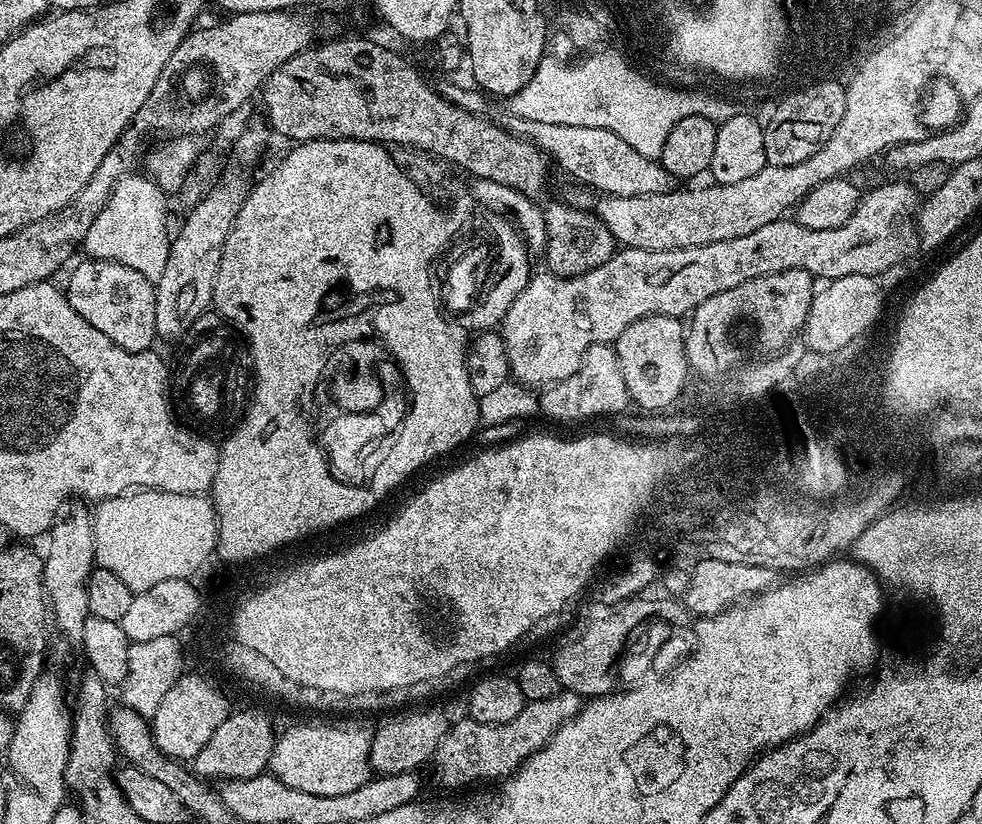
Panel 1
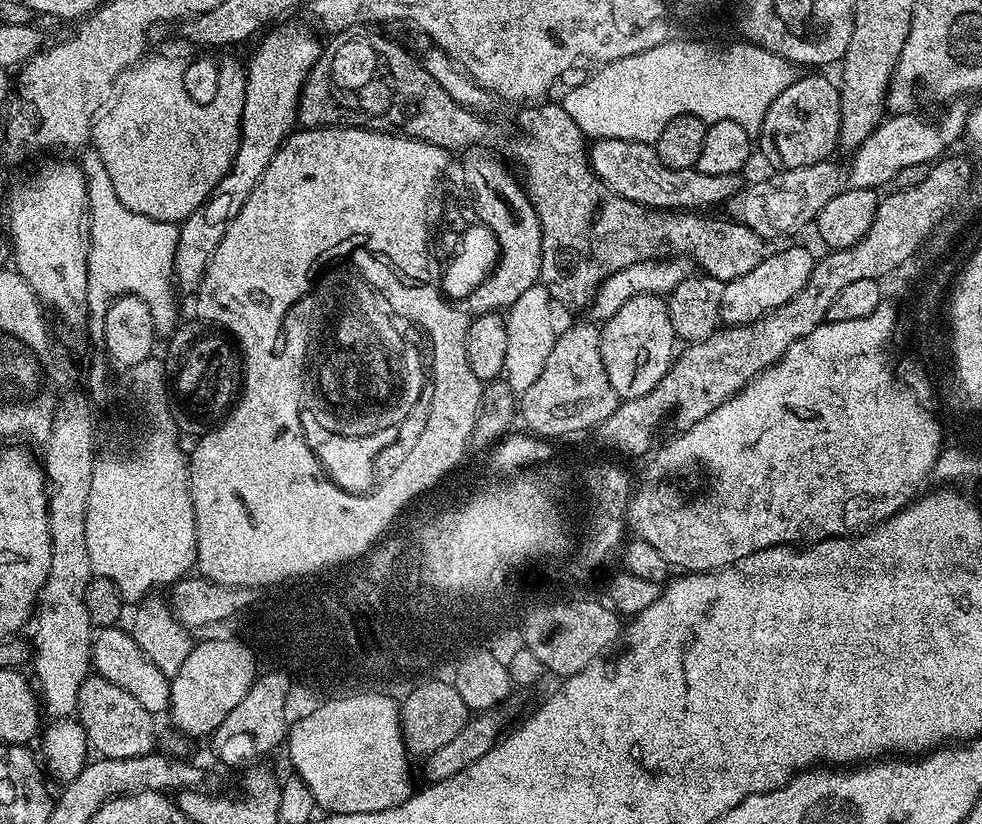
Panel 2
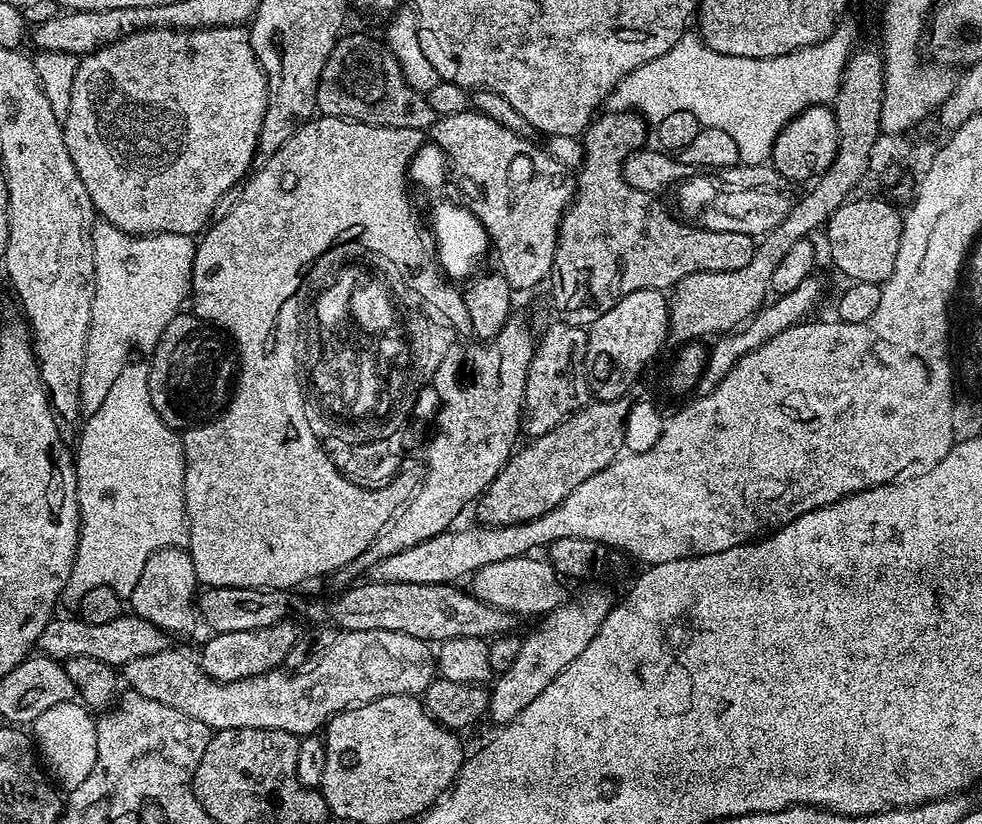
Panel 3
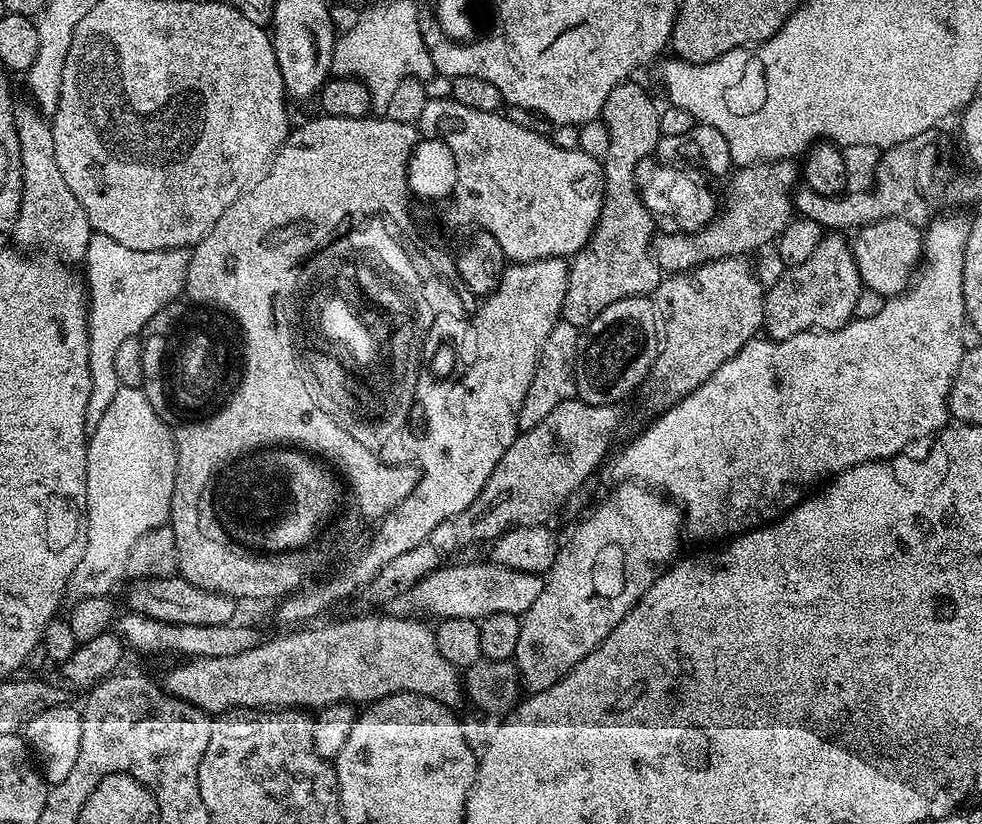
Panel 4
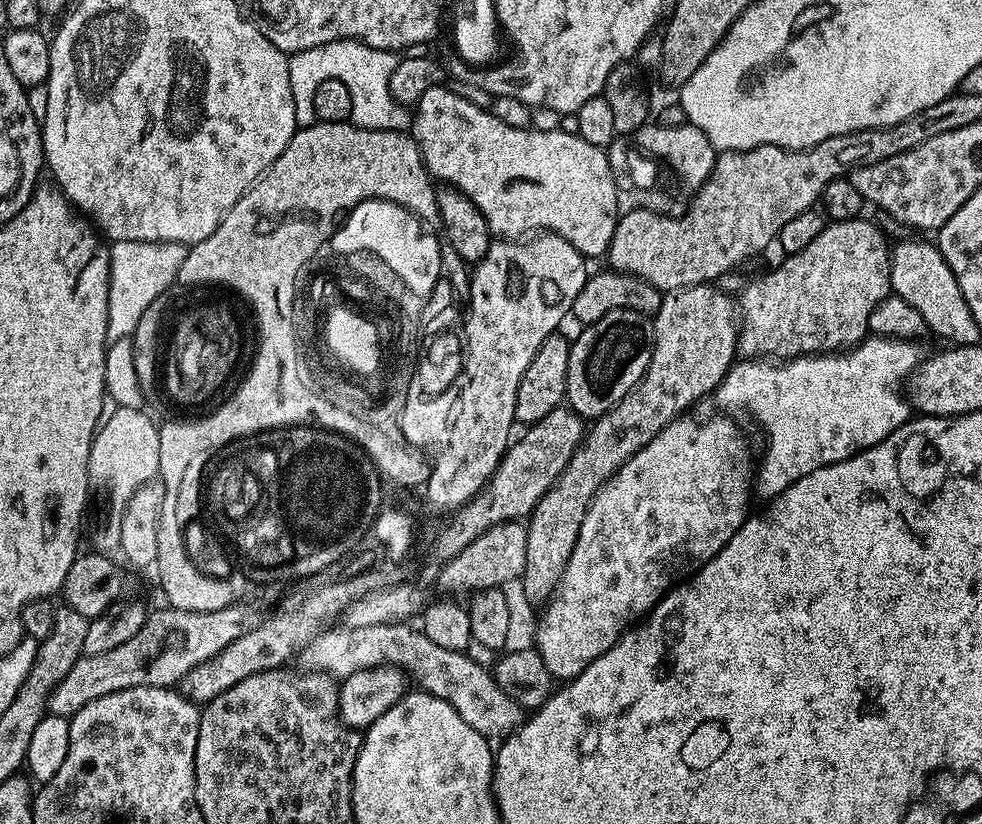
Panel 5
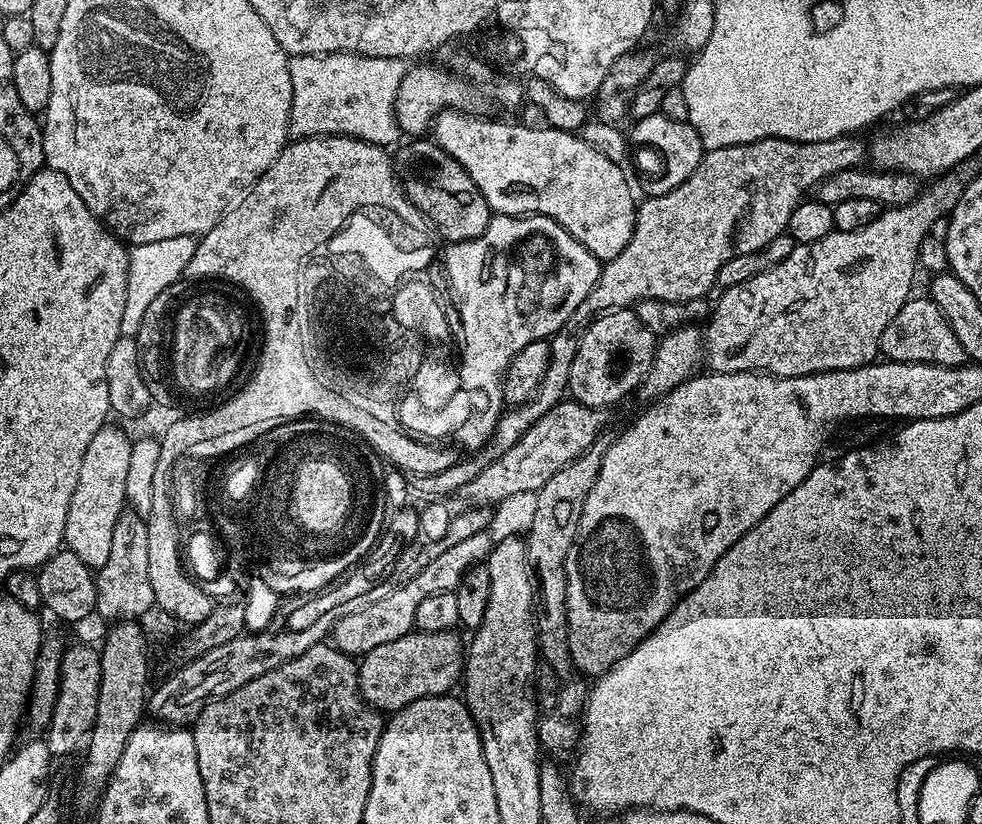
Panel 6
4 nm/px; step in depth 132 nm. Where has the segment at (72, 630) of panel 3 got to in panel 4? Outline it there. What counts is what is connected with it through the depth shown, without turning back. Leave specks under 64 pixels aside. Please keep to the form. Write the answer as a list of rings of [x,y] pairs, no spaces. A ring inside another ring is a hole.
[[[123,613],[123,617],[117,619],[116,634],[121,641],[132,651],[142,654],[180,654],[182,658],[196,659],[205,656],[206,658],[230,658],[234,654],[242,654],[262,642],[262,635],[256,628],[248,624],[233,622],[222,626],[182,626],[181,624],[162,623],[157,620],[146,618],[136,613]]]

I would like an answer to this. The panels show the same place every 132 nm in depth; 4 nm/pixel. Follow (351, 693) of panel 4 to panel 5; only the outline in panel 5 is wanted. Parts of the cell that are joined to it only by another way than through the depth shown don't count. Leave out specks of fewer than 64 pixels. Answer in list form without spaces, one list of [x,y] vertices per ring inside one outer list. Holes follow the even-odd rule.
[[[408,622],[357,628],[332,626],[298,653],[299,667],[303,671],[324,672],[333,678],[358,674],[360,670],[377,668],[383,664],[389,668],[399,668],[411,677],[417,689],[442,698],[442,702],[450,702],[450,706],[458,710],[462,722],[474,726],[474,730],[488,737],[489,741],[499,742],[520,729],[526,719],[525,709],[500,689],[495,675],[489,669],[487,672],[478,661],[470,657],[468,652],[446,650],[430,642],[430,638],[426,638],[419,627]]]

